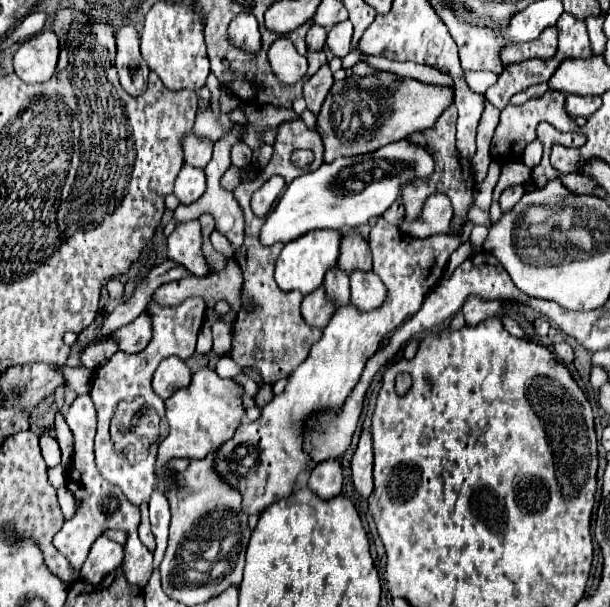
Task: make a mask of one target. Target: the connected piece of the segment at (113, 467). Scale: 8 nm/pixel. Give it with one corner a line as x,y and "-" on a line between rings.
188,298
180,306
160,306
160,304
150,302
146,312
152,318
152,340
150,340
150,344
142,352
132,354
132,356
116,352
102,368
98,368
94,372
92,388
90,388
90,398
92,398
92,402
94,402
96,410
98,410
96,466
98,466
100,474
108,482
120,486
124,496
136,506
140,506
144,500
148,500
154,488
164,492
164,488
170,482
170,476
160,476
160,478
154,476
154,462
156,462
158,444
166,436
166,418
164,418
164,400
150,388
152,374
166,356
178,356
178,358
186,360
186,358
190,358
194,354
196,336
198,336
202,324
204,324
206,302
202,298

